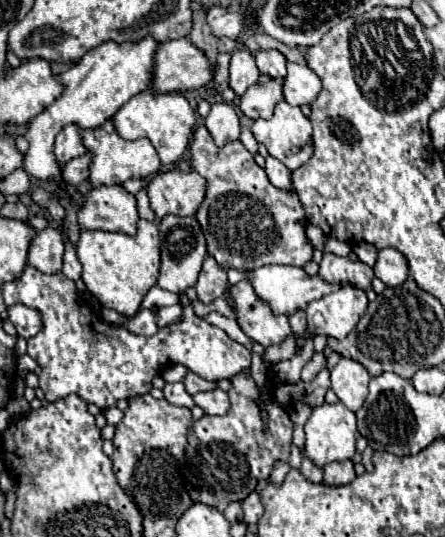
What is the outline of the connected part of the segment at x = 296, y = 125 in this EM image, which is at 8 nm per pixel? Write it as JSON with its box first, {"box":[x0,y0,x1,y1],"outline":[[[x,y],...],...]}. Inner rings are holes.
{"box":[250,100,312,170],"outline":[[[280,100],[276,104],[274,116],[270,120],[262,120],[262,118],[254,120],[250,132],[254,134],[254,138],[256,138],[258,144],[266,146],[266,150],[270,152],[270,156],[278,158],[290,170],[296,170],[298,166],[302,166],[304,162],[308,162],[310,156],[312,156],[312,148],[308,146],[308,140],[310,140],[310,134],[312,134],[312,124],[302,114],[302,110],[298,106],[290,106],[286,100]],[[294,146],[300,146],[302,150],[294,152]]]}

